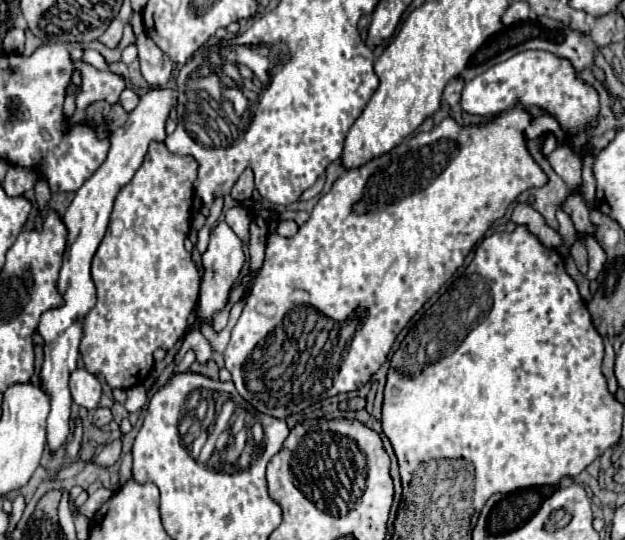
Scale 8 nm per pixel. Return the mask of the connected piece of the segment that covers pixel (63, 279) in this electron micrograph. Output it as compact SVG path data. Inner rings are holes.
M155 87L149 89L139 105L129 113L125 125L111 131L109 137L109 155L105 163L91 175L83 187L75 193L63 223L67 227L67 247L63 253L63 265L57 279L57 291L63 297L61 307L51 307L41 315L39 321L39 335L43 337L43 349L45 349L45 361L41 367L41 383L45 391L51 395L51 411L47 417L47 443L51 449L59 449L67 435L69 435L69 419L71 419L71 395L69 395L69 375L77 367L79 359L79 343L83 339L83 323L87 313L97 303L95 295L95 283L91 279L91 259L107 231L111 207L115 201L115 195L123 185L131 181L135 171L141 167L143 157L147 153L147 147L151 141L165 141L165 123L169 119L169 113L177 107L177 97L173 89L167 87Z

